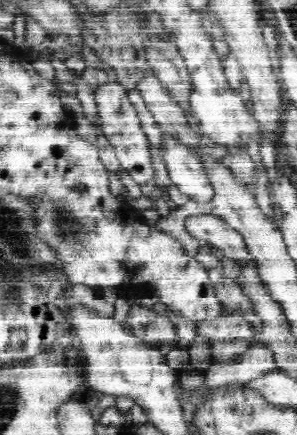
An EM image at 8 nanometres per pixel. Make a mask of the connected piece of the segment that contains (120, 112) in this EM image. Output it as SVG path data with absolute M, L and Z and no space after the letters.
M107 83L101 90L97 92L97 104L99 104L99 114L101 114L101 124L105 132L105 136L111 140L110 144L113 146L120 164L131 172L131 176L139 182L139 185L148 185L153 183L155 185L155 168L153 168L153 154L151 154L151 143L147 140L147 134L141 127L141 122L137 117L137 110L127 98L129 90L125 90L121 84Z

